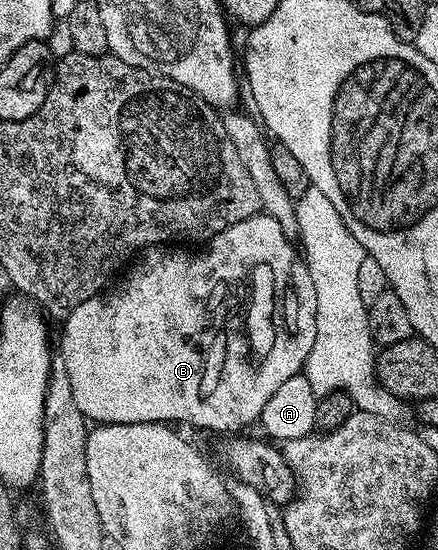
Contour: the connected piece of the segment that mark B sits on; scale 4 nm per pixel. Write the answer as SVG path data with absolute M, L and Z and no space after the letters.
M260 213L253 217L245 217L245 221L237 221L237 225L229 225L229 229L221 229L221 233L206 240L198 249L184 249L179 245L160 245L138 252L137 258L126 268L125 274L114 286L89 297L89 301L81 301L81 305L73 308L67 314L67 318L62 320L63 340L60 343L58 340L57 351L65 361L65 369L69 373L69 385L73 385L73 401L77 401L77 409L81 409L81 413L88 421L94 421L99 425L192 423L193 426L204 427L207 431L239 433L242 432L239 431L242 427L249 426L251 422L254 424L269 402L269 397L273 397L273 393L277 393L277 389L281 389L281 385L285 385L289 377L302 372L305 361L309 357L309 349L313 349L313 337L317 337L319 295L313 289L313 277L309 277L306 262L297 257L296 248L294 251L291 247L294 247L292 240L285 237L279 222L271 215Z

